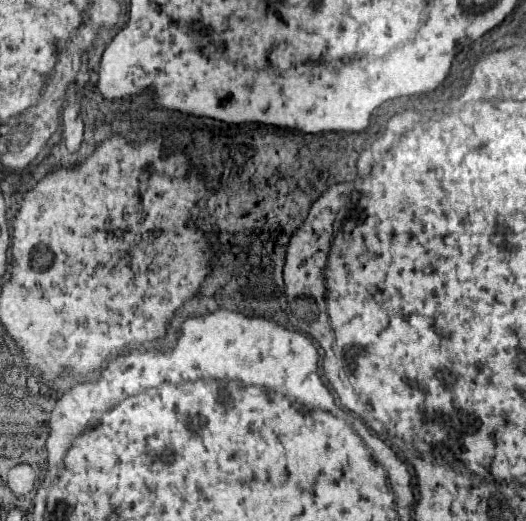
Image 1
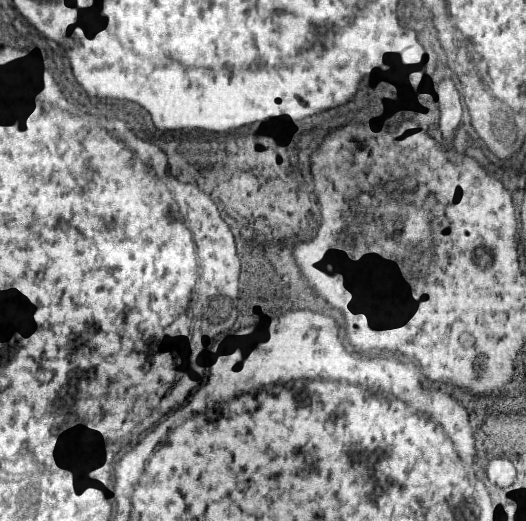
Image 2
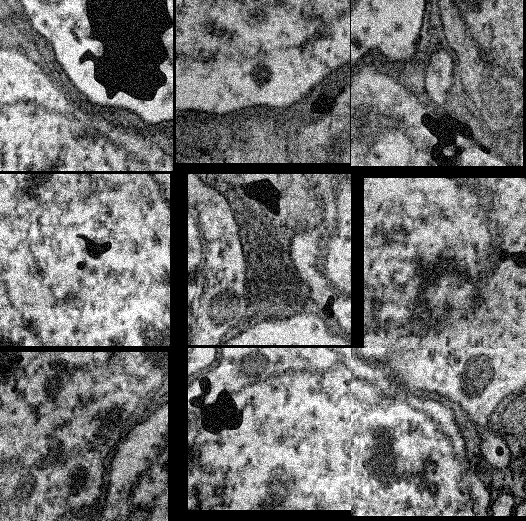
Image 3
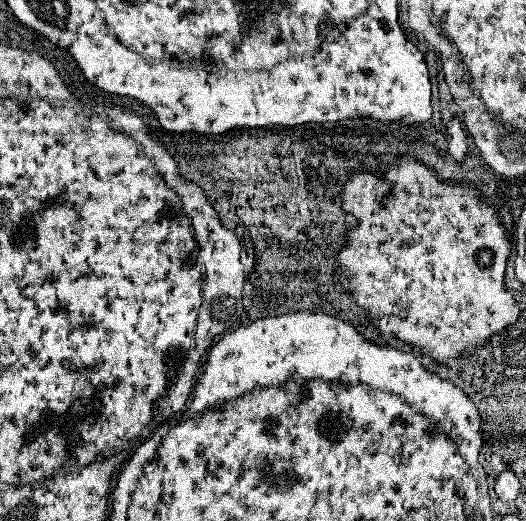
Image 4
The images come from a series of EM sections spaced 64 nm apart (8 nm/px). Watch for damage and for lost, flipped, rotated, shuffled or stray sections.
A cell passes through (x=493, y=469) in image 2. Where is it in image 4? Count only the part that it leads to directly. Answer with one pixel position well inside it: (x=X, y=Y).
(x=507, y=488)

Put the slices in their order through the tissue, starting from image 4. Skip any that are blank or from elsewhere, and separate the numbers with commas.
4, 1, 2, 3

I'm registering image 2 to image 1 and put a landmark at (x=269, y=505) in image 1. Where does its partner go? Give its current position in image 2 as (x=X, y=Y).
(x=256, y=505)

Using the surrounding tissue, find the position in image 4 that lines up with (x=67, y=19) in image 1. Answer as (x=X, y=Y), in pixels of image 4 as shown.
(x=458, y=19)

